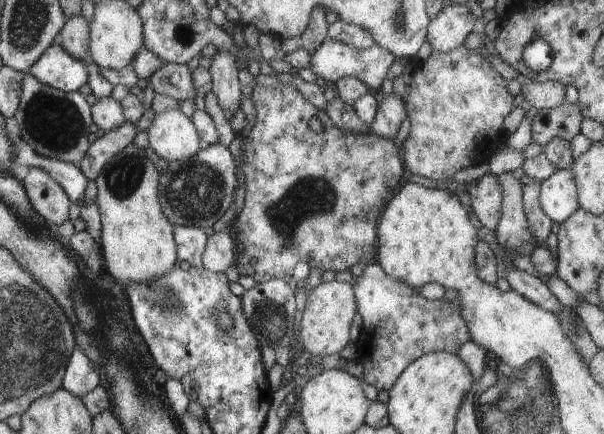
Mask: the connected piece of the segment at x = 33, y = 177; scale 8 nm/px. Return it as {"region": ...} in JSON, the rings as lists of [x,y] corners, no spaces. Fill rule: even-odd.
{"region":[[[32,167],[23,181],[32,197],[32,205],[36,205],[36,211],[50,225],[58,227],[68,219],[74,201],[51,173],[42,167]]]}

